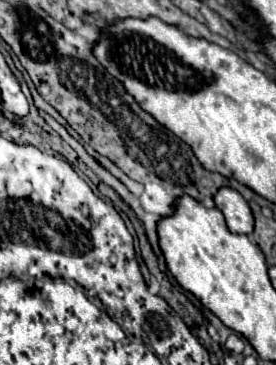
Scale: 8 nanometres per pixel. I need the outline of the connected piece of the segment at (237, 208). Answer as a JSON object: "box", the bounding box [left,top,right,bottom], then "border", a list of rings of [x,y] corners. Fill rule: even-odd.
{"box":[214,187,254,235],"border":[[[222,187],[214,195],[214,203],[224,213],[226,223],[228,223],[228,229],[232,233],[250,235],[254,231],[252,211],[250,211],[246,199],[238,191],[234,191],[230,187]]]}

